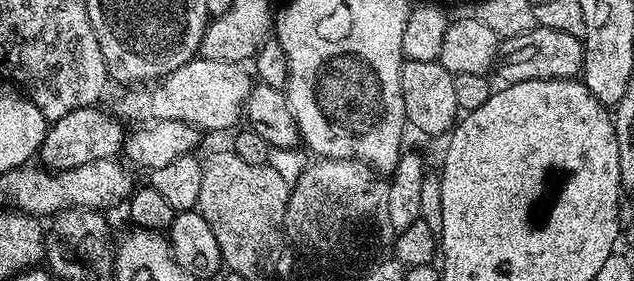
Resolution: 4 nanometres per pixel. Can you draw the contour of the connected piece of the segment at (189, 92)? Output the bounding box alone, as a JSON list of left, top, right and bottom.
[115,58,255,133]

